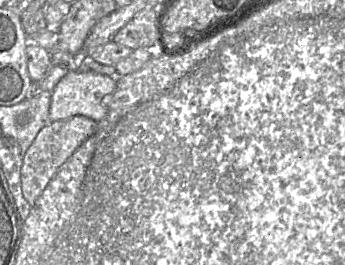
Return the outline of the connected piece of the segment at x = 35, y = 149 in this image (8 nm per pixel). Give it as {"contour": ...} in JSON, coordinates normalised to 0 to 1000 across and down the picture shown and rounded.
{"contour":[[[214,438],[188,453],[148,460],[110,498],[72,577],[61,630],[64,728],[90,777],[122,732],[171,634],[275,498],[278,483],[278,457],[243,438]]]}

